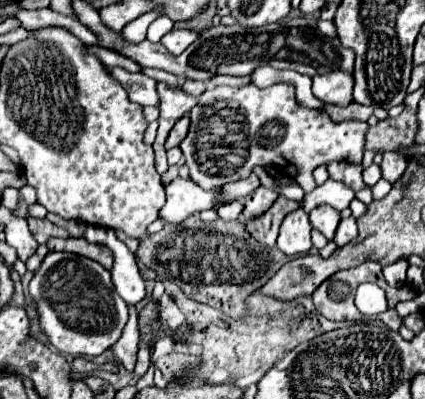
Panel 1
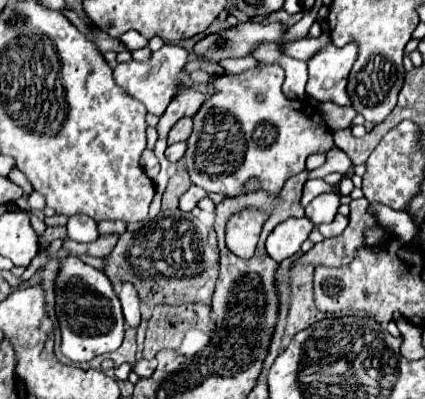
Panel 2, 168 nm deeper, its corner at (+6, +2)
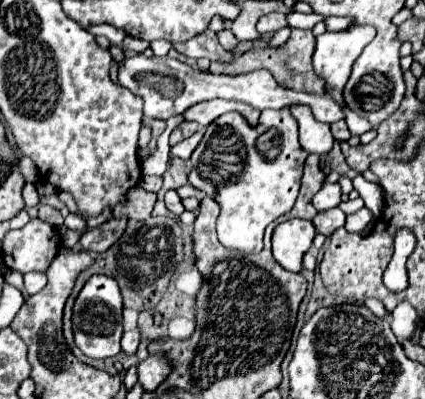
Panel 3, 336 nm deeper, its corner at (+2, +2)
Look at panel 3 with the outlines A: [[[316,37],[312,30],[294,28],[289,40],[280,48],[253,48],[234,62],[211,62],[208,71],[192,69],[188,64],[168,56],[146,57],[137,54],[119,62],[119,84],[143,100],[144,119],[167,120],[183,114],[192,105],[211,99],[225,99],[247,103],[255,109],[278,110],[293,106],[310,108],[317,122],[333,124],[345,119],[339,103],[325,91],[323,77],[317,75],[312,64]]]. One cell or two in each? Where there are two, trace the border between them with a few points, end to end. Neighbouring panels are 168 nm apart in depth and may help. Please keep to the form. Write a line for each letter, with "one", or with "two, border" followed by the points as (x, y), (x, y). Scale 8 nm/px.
A: two, border (207, 71), (235, 74), (263, 67), (281, 85), (311, 93), (325, 91)

